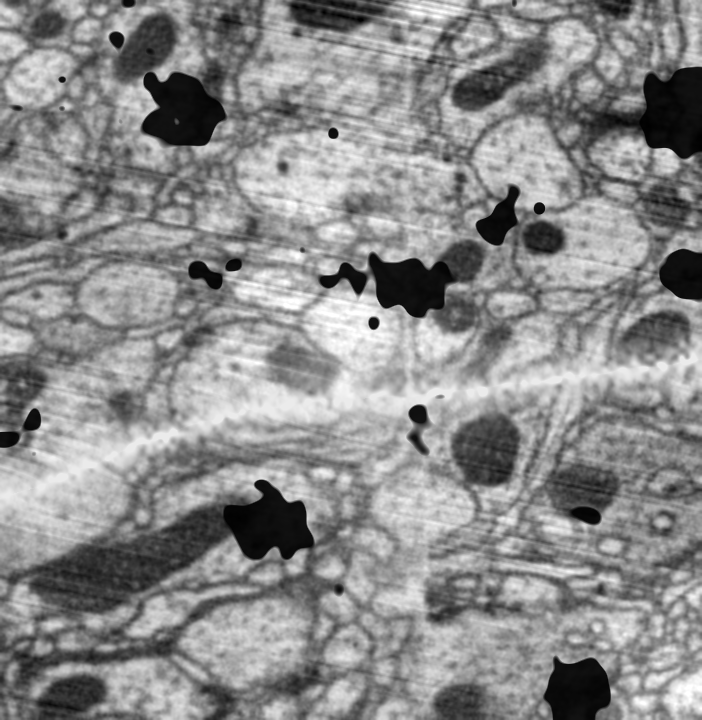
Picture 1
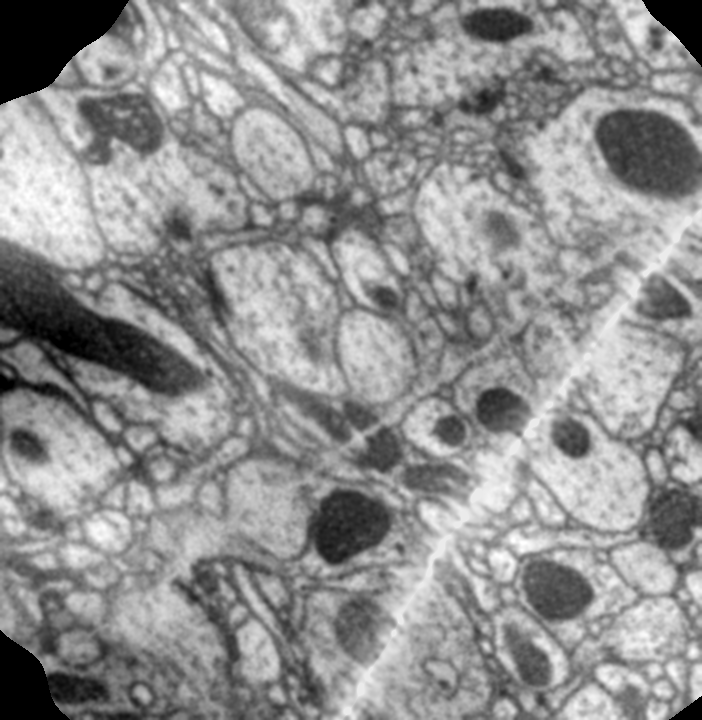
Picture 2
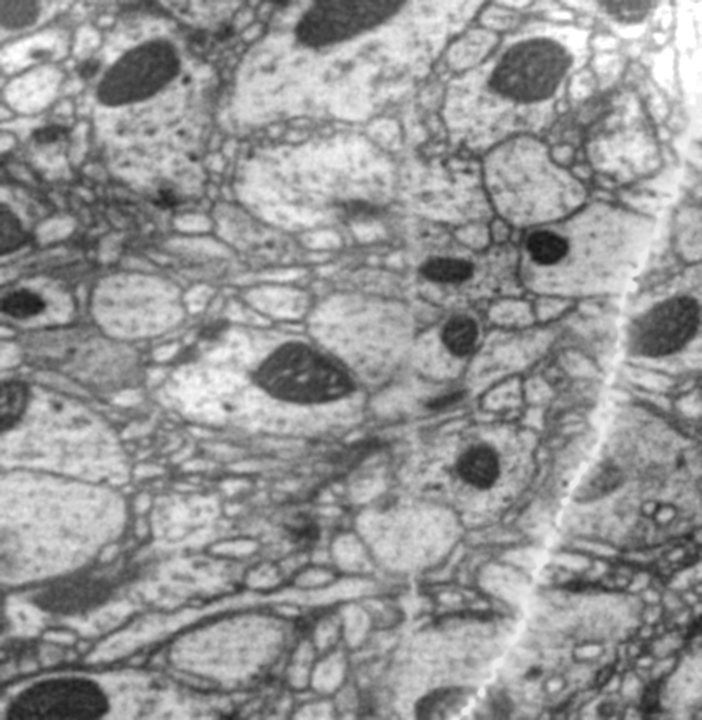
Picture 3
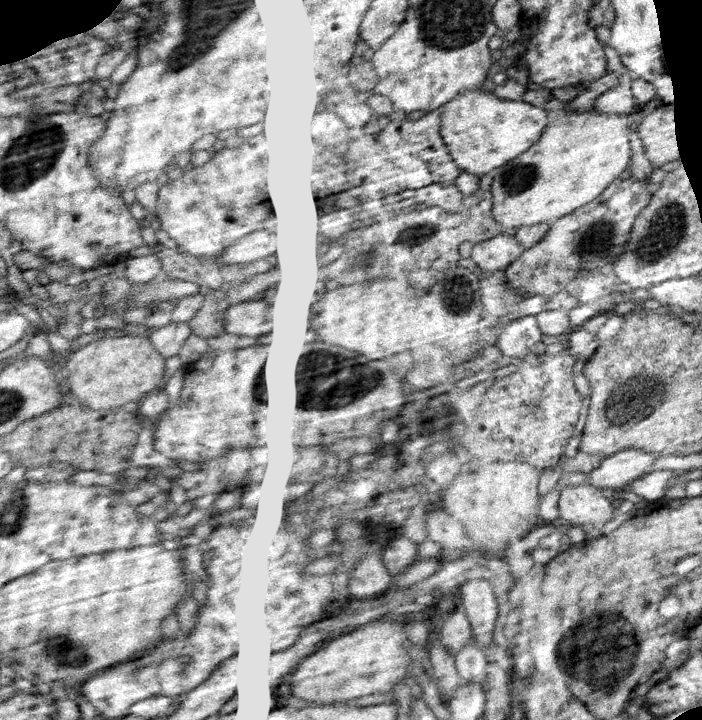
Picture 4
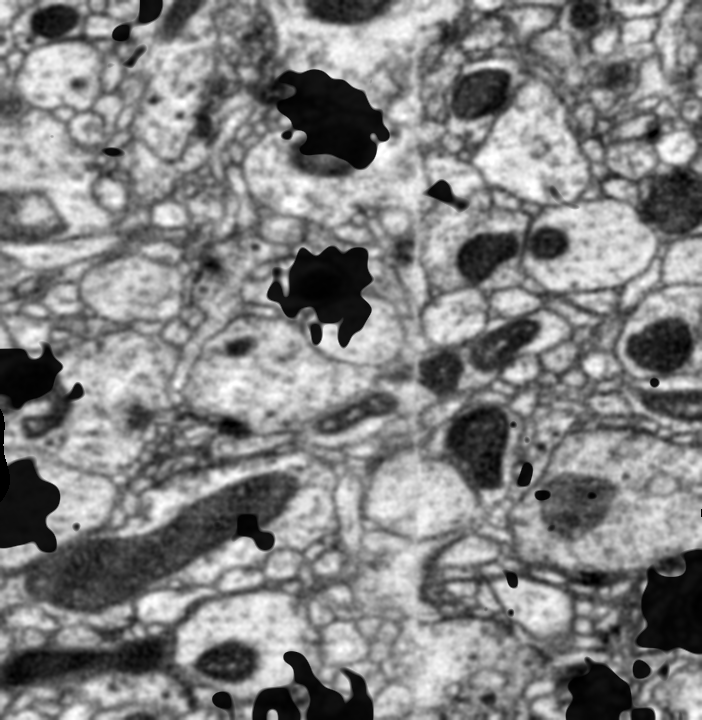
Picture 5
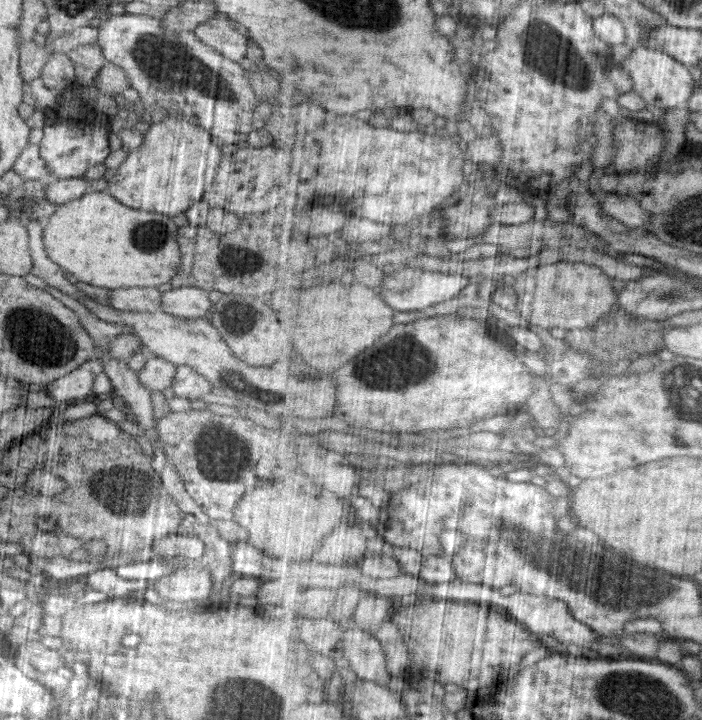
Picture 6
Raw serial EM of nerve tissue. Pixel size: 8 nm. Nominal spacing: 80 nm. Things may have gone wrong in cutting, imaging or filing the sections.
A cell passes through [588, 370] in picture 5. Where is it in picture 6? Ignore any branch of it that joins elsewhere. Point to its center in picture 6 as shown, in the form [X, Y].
[77, 386]

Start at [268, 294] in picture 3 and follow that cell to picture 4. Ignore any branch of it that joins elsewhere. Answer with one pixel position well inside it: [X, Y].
[256, 319]

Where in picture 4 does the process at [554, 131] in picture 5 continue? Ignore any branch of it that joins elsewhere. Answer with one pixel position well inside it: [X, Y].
[487, 134]

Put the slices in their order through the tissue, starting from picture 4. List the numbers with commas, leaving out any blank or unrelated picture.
4, 3, 6, 1, 2, 5

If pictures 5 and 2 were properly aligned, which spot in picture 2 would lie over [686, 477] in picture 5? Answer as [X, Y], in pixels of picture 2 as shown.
[462, 690]

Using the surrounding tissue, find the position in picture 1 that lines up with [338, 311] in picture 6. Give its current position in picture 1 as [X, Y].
[355, 313]

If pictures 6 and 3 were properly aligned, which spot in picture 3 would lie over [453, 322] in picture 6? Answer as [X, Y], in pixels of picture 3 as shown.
[244, 332]

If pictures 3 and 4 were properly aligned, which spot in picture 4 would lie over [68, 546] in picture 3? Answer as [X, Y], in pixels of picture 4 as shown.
[123, 619]

